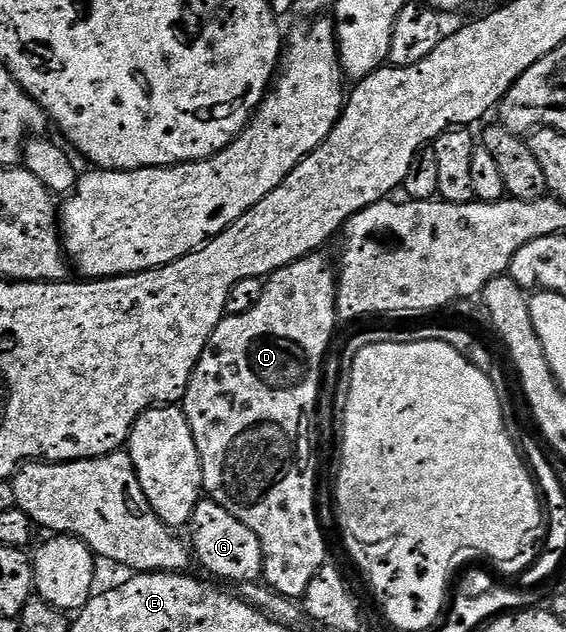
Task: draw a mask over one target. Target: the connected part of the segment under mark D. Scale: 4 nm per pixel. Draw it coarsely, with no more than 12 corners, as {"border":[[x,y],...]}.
{"border":[[308,254],[221,319],[183,399],[203,490],[300,599],[339,325]]}

